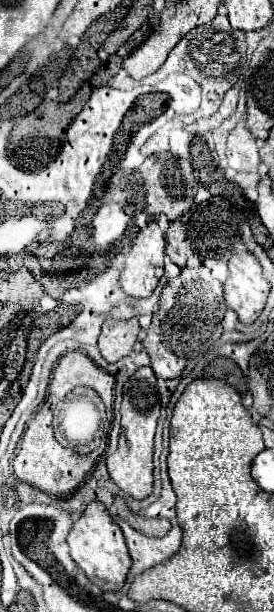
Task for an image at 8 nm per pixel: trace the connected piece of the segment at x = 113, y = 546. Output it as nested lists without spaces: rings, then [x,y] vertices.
[[[92,502],[88,504],[88,508],[80,514],[80,518],[72,524],[72,530],[66,538],[68,546],[70,546],[70,556],[72,560],[84,570],[84,574],[102,590],[120,590],[126,574],[132,566],[122,530],[118,528],[118,524],[110,518],[108,510],[104,508],[102,502]]]

